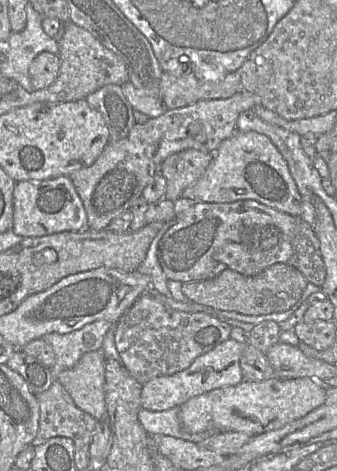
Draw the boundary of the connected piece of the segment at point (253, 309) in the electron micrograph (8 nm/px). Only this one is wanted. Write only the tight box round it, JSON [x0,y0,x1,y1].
[181,263,307,315]

